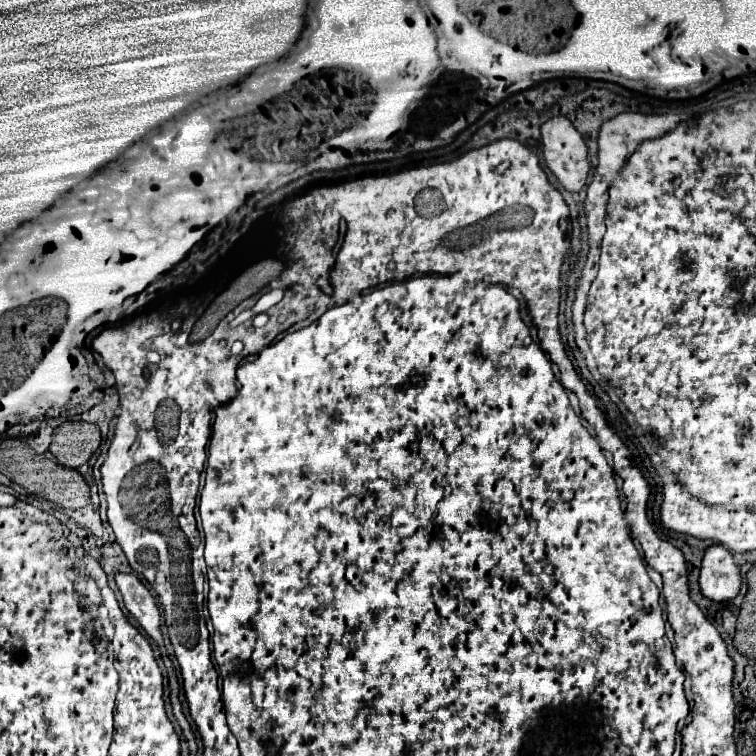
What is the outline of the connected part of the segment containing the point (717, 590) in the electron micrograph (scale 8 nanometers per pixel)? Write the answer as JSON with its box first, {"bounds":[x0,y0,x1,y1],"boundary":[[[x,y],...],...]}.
{"bounds":[700,544,740,602],"boundary":[[[714,544],[704,552],[700,568],[702,594],[714,602],[728,602],[740,590],[740,568],[734,564],[732,554]]]}

